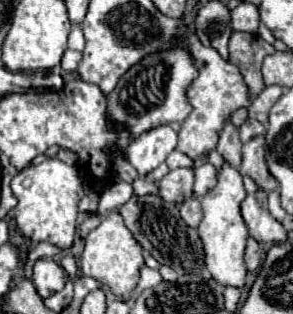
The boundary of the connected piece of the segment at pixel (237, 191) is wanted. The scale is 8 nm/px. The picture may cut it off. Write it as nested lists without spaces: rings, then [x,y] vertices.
[[[223,162],[217,174],[217,184],[213,190],[209,190],[203,200],[203,220],[199,224],[199,236],[203,242],[205,250],[205,264],[207,270],[213,274],[213,278],[223,284],[223,286],[237,286],[243,288],[245,284],[245,264],[243,264],[243,252],[245,252],[245,242],[249,238],[249,232],[245,228],[243,216],[239,212],[239,204],[245,198],[245,186],[243,178],[237,168],[233,168],[229,162]]]

